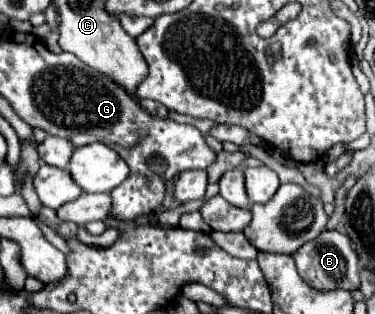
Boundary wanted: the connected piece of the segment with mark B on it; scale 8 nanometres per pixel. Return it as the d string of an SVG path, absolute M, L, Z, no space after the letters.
M322 231L318 239L304 243L294 255L300 277L314 289L330 291L330 289L358 289L358 255L352 247L348 235L340 231Z

